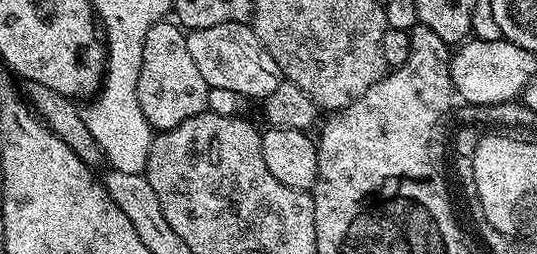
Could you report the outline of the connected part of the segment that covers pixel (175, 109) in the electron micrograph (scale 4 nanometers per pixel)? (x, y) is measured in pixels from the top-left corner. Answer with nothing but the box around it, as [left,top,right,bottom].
[136,19,210,130]

